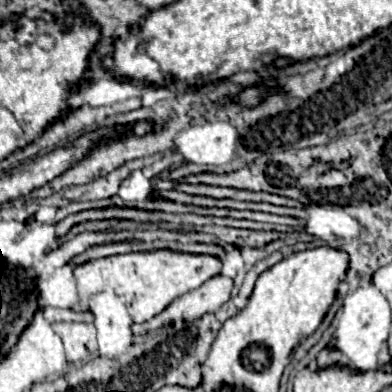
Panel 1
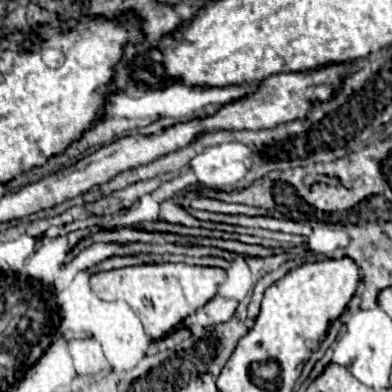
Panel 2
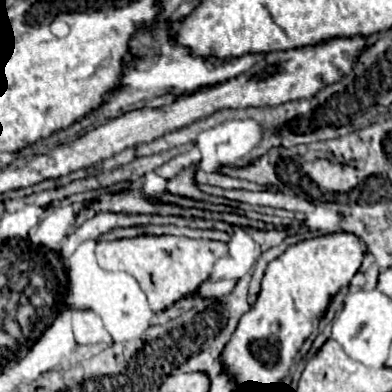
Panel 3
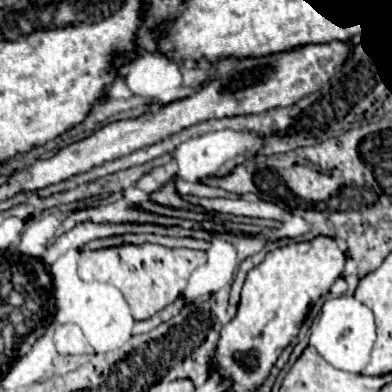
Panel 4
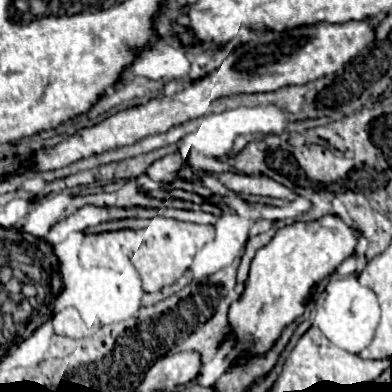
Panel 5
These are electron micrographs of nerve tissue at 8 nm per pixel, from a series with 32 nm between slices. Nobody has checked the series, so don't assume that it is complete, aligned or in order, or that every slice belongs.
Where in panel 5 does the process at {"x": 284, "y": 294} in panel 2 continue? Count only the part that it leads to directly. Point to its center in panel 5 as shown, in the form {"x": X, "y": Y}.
{"x": 282, "y": 278}

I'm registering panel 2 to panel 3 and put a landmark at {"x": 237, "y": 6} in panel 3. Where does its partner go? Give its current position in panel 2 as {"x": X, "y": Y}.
{"x": 229, "y": 30}

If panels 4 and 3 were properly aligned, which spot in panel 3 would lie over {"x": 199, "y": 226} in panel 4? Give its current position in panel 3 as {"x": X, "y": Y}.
{"x": 220, "y": 216}

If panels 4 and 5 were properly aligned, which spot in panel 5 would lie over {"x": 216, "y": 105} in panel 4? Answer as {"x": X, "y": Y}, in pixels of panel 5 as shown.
{"x": 230, "y": 82}

